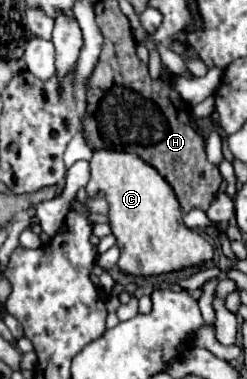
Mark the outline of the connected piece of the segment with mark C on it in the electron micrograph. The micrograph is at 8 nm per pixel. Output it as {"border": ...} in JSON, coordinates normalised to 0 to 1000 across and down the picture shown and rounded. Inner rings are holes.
{"border":[[[397,393],[364,420],[364,441],[372,467],[348,504],[356,520],[389,520],[397,504],[429,509],[445,541],[445,599],[486,652],[478,704],[494,715],[526,726],[648,726],[858,683],[858,646],[802,609],[745,594],[737,551],[688,483],[615,435],[591,435],[575,414]]]}

